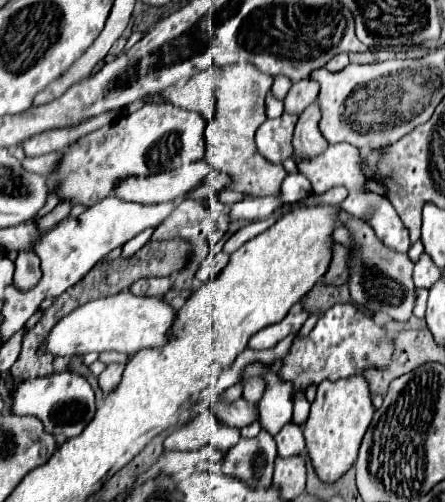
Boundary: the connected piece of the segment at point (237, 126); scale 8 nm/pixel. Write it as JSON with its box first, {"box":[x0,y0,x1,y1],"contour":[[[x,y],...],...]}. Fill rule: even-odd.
{"box":[205,64,287,196],"contour":[[[231,64],[215,68],[215,98],[217,98],[217,112],[213,120],[207,124],[207,152],[205,162],[219,172],[225,172],[233,178],[233,184],[225,190],[227,192],[241,192],[251,196],[277,196],[283,178],[287,172],[281,164],[271,164],[257,154],[257,146],[253,142],[253,134],[257,126],[267,120],[265,116],[265,96],[271,90],[273,76],[257,70],[257,66],[245,64]],[[219,134],[233,140],[219,140]]]}

